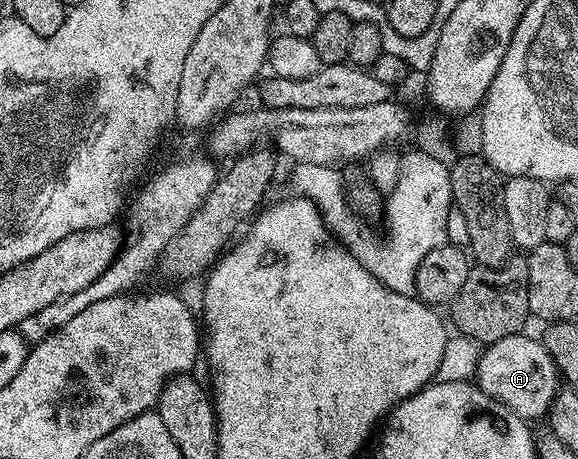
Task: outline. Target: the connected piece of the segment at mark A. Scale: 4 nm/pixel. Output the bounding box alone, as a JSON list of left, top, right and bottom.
[476,332,560,419]

